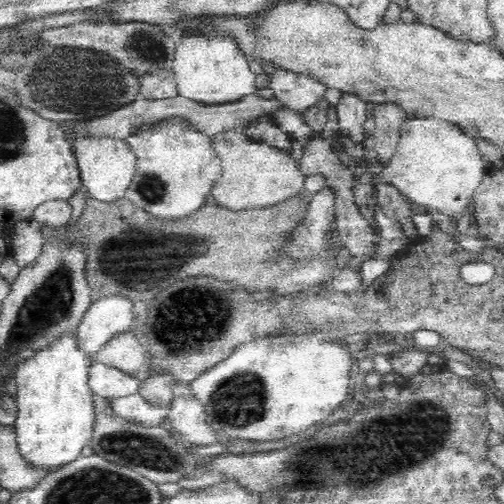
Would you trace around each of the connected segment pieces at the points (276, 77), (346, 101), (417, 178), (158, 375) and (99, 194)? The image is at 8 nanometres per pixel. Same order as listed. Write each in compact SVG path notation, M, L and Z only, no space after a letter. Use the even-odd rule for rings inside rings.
M272 71L269 87L278 99L286 103L286 108L301 113L320 98L324 98L326 86L312 80L309 76L286 71Z
M342 91L335 105L337 122L340 129L354 140L364 140L363 124L367 118L366 101L360 95Z
M416 114L409 116L401 126L399 136L399 144L396 153L393 154L389 163L384 166L384 170L379 174L378 180L386 181L400 189L407 199L414 203L426 207L427 209L435 209L448 216L456 218L468 210L466 204L471 202L472 191L478 186L489 165L482 160L480 150L476 148L476 142L470 138L468 133L462 132L459 124L454 124L451 120L444 120L433 116L421 116Z
M150 371L150 375L141 381L139 393L150 404L166 404L174 401L174 375L170 371Z
M88 133L77 140L73 151L79 166L81 182L86 186L88 194L102 202L122 198L137 167L136 153L132 151L127 139Z

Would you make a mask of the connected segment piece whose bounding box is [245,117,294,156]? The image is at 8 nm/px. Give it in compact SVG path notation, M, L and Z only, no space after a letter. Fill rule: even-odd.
M258 118L256 122L246 128L245 134L251 140L266 143L285 155L291 156L292 146L294 146L291 134L278 124L274 124L269 118Z

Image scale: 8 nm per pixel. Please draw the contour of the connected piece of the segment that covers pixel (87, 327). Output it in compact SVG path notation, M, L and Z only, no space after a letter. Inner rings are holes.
M111 294L91 303L77 327L80 343L95 356L101 344L120 331L133 330L134 302L122 294Z

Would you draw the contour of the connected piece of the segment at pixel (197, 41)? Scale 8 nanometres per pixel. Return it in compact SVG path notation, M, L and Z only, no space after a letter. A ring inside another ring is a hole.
M182 36L180 44L175 44L171 70L177 95L204 105L224 104L255 92L251 65L228 39Z

